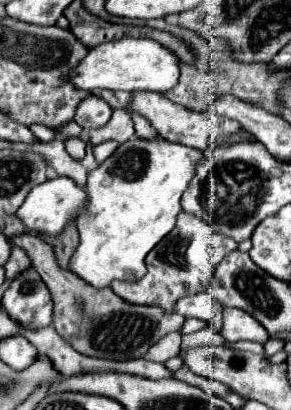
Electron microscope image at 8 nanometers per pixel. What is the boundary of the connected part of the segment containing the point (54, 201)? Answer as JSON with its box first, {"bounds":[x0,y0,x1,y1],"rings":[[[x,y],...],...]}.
{"bounds":[17,178,87,236],"rings":[[[53,178],[43,184],[37,184],[17,210],[17,218],[23,222],[25,230],[39,230],[49,236],[61,234],[69,220],[75,220],[83,206],[87,204],[87,194],[71,178]]]}

